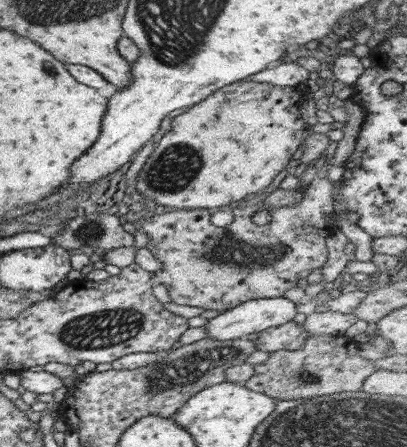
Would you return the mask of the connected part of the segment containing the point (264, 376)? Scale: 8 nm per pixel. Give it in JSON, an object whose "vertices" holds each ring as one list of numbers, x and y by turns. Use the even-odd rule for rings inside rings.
{"vertices":[[352,325,348,331,338,335,311,335,300,349,296,351,272,351,269,357,262,363,254,364,254,374,242,386,249,390,266,394,278,401,306,399,323,395,341,394,344,392,357,392,361,390,364,379,377,370,372,360,362,358,356,354,356,342,352,337,360,333,360,325]]}

